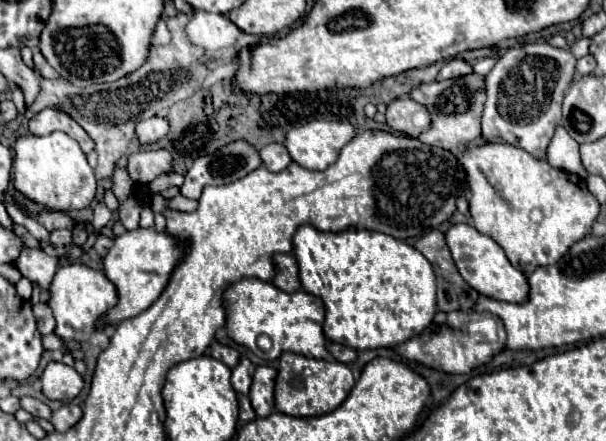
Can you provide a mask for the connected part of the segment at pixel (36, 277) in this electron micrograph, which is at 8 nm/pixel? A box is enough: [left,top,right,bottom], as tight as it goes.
[17,249,63,291]

